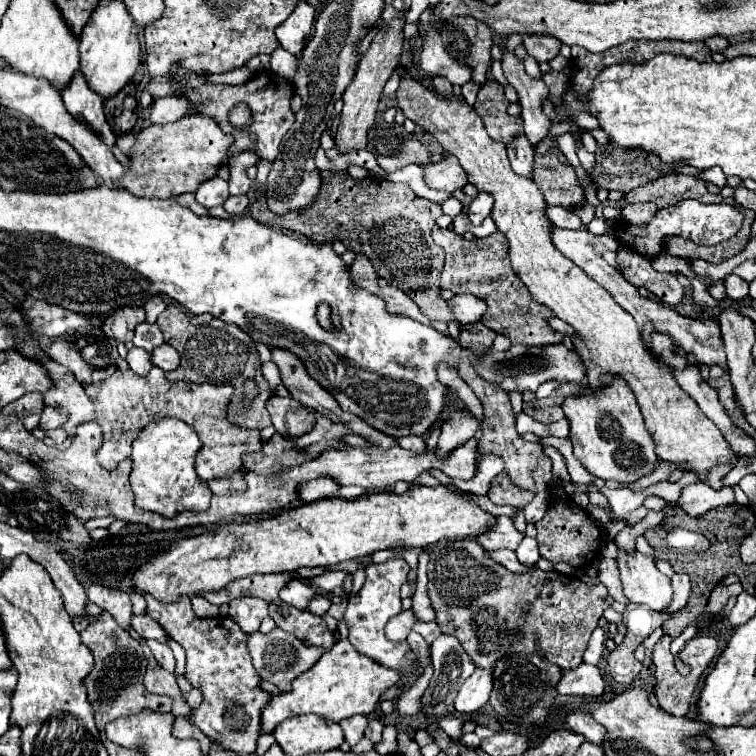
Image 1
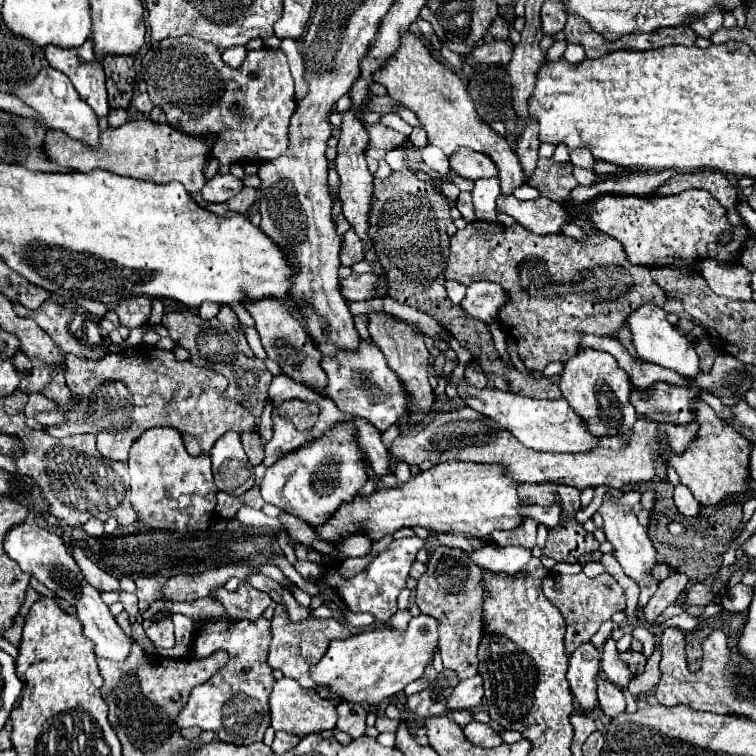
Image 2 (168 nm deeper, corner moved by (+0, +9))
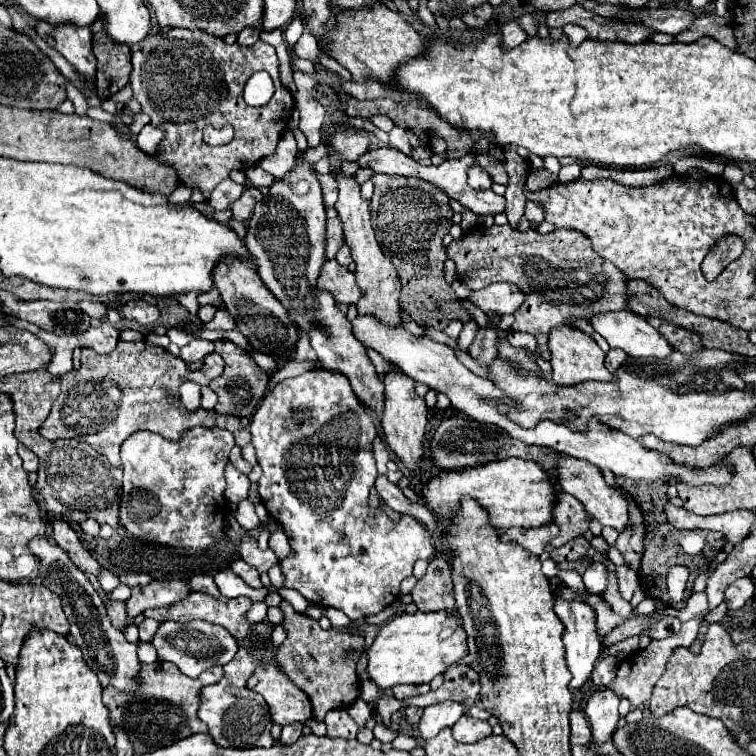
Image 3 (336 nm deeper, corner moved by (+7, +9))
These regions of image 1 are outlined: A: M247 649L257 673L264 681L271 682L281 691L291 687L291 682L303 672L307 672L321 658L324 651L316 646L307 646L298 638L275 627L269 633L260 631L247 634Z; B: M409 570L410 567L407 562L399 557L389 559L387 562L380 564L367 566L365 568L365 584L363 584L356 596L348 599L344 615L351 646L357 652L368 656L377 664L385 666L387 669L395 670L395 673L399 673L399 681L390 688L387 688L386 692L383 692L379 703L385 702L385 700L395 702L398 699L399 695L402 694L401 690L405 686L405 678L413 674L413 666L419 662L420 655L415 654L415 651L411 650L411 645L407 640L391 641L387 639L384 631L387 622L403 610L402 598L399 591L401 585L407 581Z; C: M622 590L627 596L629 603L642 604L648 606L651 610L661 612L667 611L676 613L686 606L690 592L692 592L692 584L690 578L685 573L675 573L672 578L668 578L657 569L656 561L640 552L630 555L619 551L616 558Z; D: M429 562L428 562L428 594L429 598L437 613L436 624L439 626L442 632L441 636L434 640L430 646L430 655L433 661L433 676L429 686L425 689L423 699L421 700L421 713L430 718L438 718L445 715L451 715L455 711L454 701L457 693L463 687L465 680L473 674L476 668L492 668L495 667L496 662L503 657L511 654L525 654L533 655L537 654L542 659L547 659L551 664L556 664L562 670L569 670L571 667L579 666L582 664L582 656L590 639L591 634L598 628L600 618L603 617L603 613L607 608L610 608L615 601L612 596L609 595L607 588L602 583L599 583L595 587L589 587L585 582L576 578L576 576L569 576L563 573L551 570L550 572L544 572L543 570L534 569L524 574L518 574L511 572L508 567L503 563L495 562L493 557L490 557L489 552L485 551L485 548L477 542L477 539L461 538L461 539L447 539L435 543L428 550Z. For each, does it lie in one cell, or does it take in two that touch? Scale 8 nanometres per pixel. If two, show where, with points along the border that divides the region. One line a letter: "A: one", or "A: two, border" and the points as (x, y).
A: one
B: one
C: two, border (670, 579), (669, 583), (673, 597), (666, 610)
D: two, border (442, 633), (453, 635), (476, 667)

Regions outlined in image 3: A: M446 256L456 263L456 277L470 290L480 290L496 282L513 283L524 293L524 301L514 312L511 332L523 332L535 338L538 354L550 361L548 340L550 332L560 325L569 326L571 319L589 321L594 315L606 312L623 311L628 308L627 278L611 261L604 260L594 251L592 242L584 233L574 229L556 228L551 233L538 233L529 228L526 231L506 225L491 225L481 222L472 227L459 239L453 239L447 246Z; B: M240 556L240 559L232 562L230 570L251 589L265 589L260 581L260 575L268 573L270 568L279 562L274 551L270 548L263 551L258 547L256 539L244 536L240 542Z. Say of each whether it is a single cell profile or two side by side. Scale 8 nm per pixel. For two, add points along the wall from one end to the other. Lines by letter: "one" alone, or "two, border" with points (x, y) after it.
A: one
B: two, border (241, 557), (250, 565), (260, 574)

